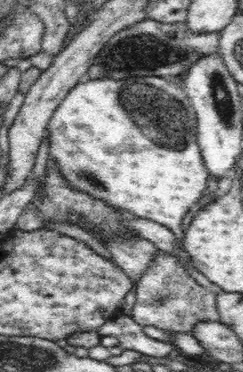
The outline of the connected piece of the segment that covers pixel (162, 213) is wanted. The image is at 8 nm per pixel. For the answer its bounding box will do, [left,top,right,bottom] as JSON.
[45,76,208,265]

